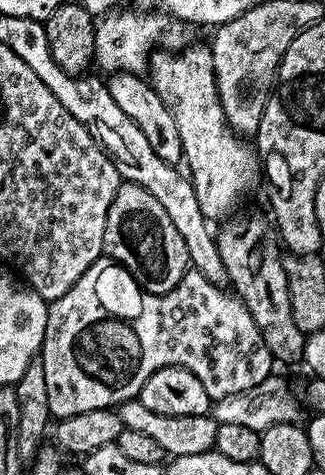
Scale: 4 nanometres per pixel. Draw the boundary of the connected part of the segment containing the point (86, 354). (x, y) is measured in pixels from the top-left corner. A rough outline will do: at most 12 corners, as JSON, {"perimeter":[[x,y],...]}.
{"perimeter":[[124,266],[51,299],[53,419],[116,408],[158,368],[212,400],[273,373],[254,316],[189,268]]}

